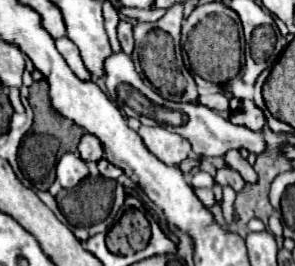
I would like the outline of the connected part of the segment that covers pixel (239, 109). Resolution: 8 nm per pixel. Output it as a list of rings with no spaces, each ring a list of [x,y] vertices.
[[[236,97],[230,99],[230,121],[250,131],[262,131],[262,127],[266,125],[264,113],[254,105],[254,101],[236,99]]]

